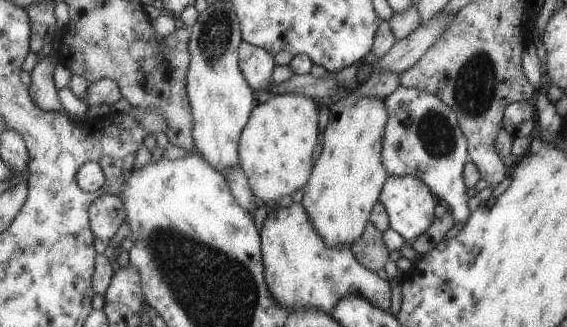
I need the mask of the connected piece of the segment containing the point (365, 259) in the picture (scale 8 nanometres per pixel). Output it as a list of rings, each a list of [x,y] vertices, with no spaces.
[[[368,220],[363,233],[350,244],[352,254],[368,270],[377,271],[388,260],[388,249],[383,241],[383,233]]]

